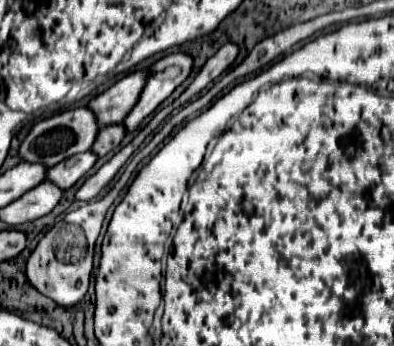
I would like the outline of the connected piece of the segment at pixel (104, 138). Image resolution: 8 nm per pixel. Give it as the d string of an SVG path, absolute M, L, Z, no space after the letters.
M122 124L104 126L104 128L100 128L100 132L98 132L98 136L96 136L96 140L94 140L90 150L96 156L106 156L110 150L114 150L122 142L124 134L126 134L126 130L122 130Z

